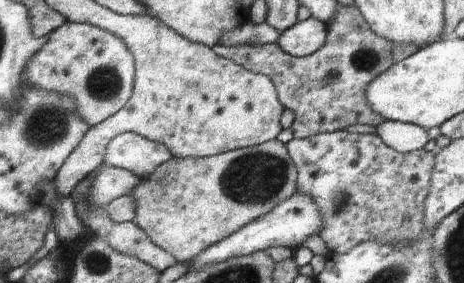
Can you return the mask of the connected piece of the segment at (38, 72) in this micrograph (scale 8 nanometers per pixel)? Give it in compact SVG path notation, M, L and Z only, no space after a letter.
M66 20L60 28L52 31L48 42L28 60L26 83L37 86L39 90L54 91L60 96L70 97L74 100L76 112L82 120L94 126L118 112L130 100L135 77L134 63L133 54L121 38L88 23L73 23Z

